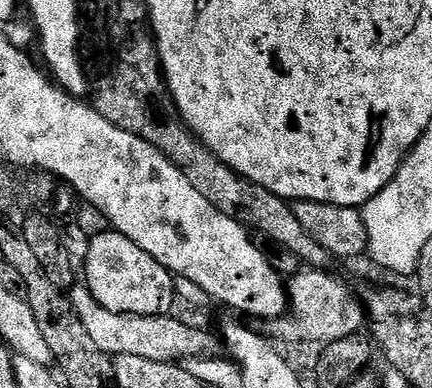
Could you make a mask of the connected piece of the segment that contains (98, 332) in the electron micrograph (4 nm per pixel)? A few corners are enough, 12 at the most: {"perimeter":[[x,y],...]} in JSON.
{"perimeter":[[72,287],[78,320],[102,352],[177,363],[222,342],[167,313],[102,308]]}

